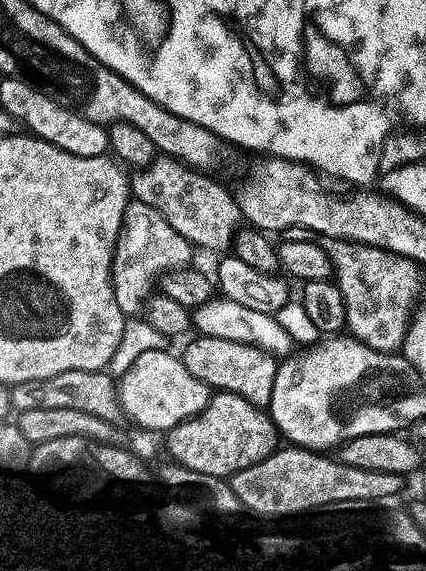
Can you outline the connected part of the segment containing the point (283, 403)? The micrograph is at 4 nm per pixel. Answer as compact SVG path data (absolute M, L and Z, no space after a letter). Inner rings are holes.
M344 337L345 339L333 339L317 346L311 353L309 363L304 363L301 359L296 357L289 357L278 366L277 376L275 377L275 391L271 393L271 401L267 408L270 415L273 416L273 423L277 426L278 432L282 436L285 435L290 439L289 443L296 445L307 451L327 453L331 447L333 449L340 449L345 444L350 443L358 438L365 438L373 435L391 435L396 432L394 421L397 419L397 403L399 403L399 395L402 393L402 356L397 353L388 353L368 346L365 343L359 342L352 337ZM385 367L397 367L397 371L393 371L393 375L389 375L389 371L385 371Z

